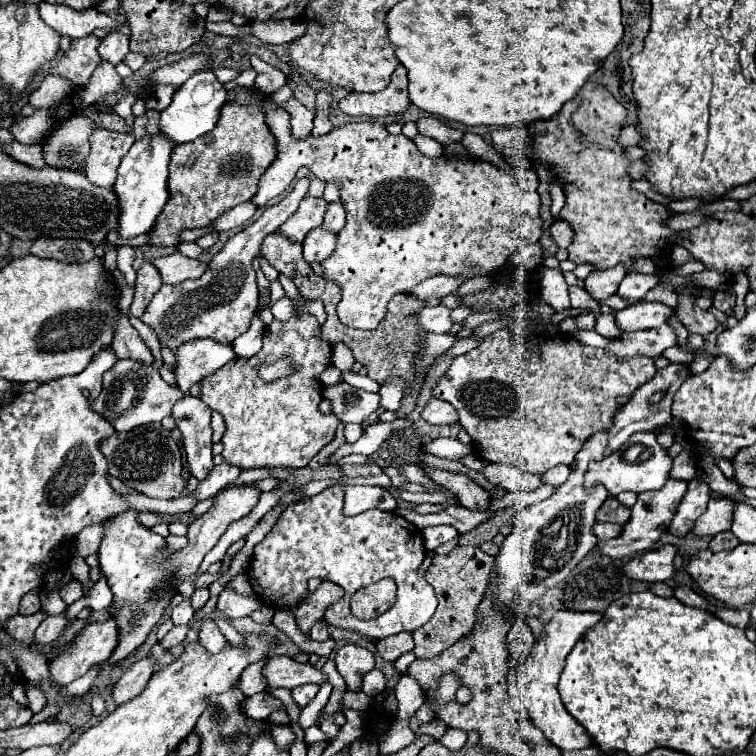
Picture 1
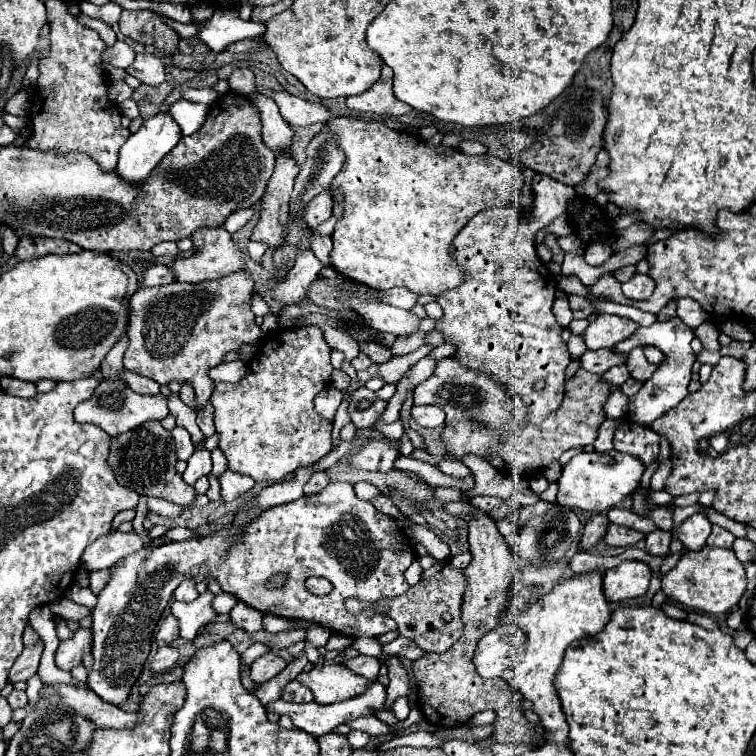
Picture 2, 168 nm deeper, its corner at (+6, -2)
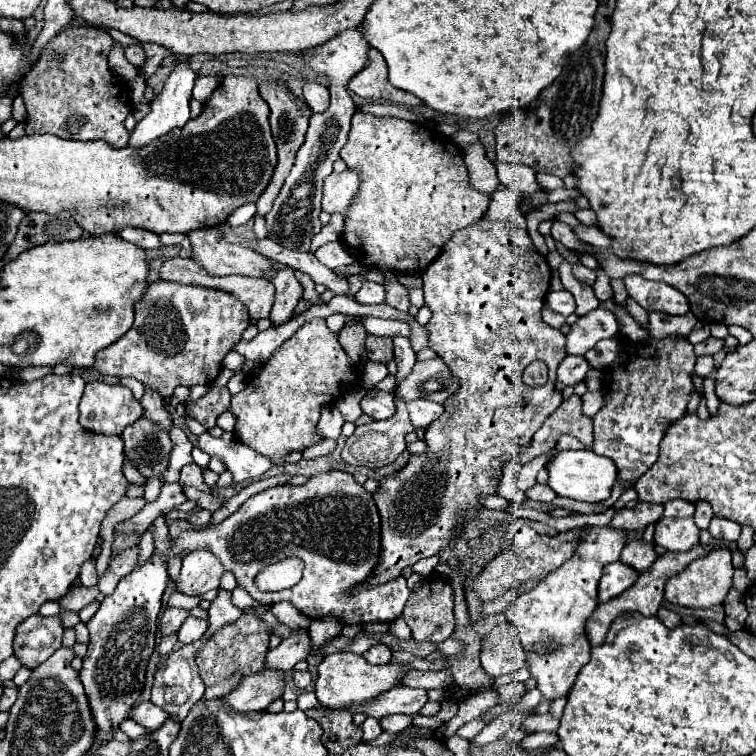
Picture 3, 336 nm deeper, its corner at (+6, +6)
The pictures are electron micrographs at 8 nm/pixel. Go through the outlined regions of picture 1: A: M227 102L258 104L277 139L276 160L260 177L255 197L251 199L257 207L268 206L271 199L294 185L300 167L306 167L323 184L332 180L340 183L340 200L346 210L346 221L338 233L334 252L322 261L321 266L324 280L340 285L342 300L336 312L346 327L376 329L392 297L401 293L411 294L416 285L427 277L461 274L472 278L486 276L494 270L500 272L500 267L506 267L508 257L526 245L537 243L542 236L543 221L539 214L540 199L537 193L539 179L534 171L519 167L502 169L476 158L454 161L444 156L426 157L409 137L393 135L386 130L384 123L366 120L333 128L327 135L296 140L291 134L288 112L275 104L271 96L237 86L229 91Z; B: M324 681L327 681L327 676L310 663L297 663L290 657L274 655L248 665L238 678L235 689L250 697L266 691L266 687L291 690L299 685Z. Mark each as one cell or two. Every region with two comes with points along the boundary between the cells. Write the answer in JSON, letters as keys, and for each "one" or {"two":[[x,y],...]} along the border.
{"A":"one","B":{"two":[[265,660],[260,674],[267,686]]}}

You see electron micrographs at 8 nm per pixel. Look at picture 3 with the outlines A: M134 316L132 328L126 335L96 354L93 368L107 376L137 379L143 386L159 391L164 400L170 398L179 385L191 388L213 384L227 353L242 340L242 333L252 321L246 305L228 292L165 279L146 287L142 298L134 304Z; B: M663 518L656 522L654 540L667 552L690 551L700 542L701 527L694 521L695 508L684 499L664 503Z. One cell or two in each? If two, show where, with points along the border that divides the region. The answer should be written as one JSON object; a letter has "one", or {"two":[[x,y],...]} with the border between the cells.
{"A":"one","B":{"two":[[692,516],[677,517],[663,518]]}}

